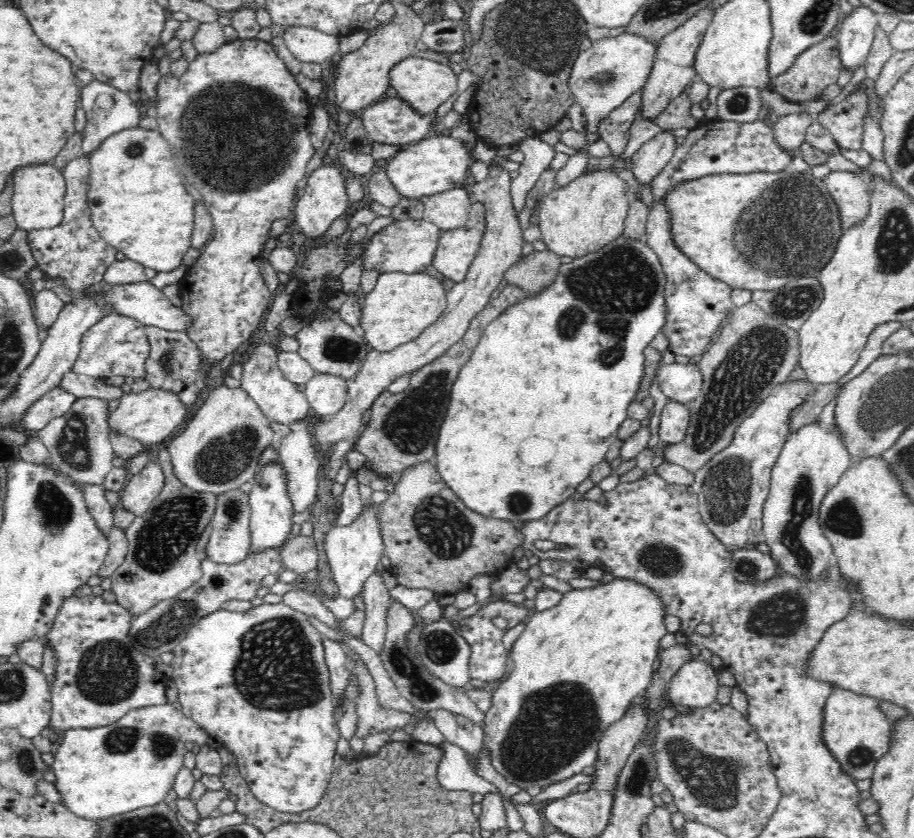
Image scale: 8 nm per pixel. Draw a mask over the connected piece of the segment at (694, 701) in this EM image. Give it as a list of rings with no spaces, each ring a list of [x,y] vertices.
[[[698,657],[683,662],[668,685],[668,700],[688,707],[708,706],[716,701],[718,678],[711,666]]]

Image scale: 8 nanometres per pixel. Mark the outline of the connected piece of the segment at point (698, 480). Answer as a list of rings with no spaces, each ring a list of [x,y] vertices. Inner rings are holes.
[[[804,380],[787,381],[777,386],[772,395],[740,422],[730,444],[694,472],[691,487],[696,493],[700,516],[706,529],[724,546],[742,549],[746,544],[763,542],[761,506],[768,492],[772,466],[790,434],[788,412],[800,406],[806,395],[814,390],[816,385]]]

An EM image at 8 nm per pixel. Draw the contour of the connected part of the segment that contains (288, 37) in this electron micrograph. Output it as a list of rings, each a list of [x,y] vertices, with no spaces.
[[[292,26],[285,30],[282,38],[292,58],[302,63],[322,65],[340,52],[340,36],[326,35],[306,26]]]

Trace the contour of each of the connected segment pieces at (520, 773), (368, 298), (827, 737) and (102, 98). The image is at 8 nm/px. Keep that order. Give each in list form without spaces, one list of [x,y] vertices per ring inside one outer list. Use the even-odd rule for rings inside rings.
[[[609,578],[594,588],[582,590],[572,589],[563,594],[560,602],[556,606],[541,610],[532,614],[524,620],[525,628],[518,634],[518,638],[512,642],[512,648],[505,654],[507,662],[510,662],[507,673],[496,681],[496,686],[490,696],[490,708],[483,712],[481,718],[481,731],[483,750],[489,756],[489,763],[498,774],[502,774],[510,784],[516,784],[522,789],[531,786],[548,787],[554,782],[560,782],[570,778],[576,773],[582,773],[584,768],[588,768],[593,763],[596,747],[598,746],[602,733],[613,723],[619,721],[629,710],[630,706],[637,700],[644,687],[649,683],[652,675],[653,663],[658,659],[661,650],[660,640],[667,633],[664,625],[665,610],[655,597],[655,594],[642,585],[637,585],[632,581],[620,581],[616,578]]]
[[[381,272],[373,287],[361,297],[359,328],[368,348],[388,352],[412,340],[442,314],[447,301],[445,292],[440,280],[425,272]]]
[[[834,689],[821,710],[819,738],[840,767],[840,772],[854,781],[870,778],[873,762],[887,749],[890,719],[880,709],[880,700]]]
[[[92,79],[89,83],[81,86],[78,102],[86,114],[83,141],[78,153],[80,155],[87,156],[93,150],[96,150],[97,146],[100,146],[100,143],[111,134],[139,126],[140,113],[134,95],[98,79]]]

